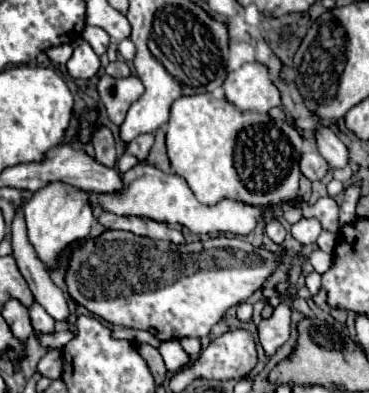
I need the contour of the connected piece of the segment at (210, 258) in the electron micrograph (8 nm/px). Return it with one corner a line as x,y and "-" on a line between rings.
105,231
97,239
87,239
71,253
67,287
77,303
113,325
145,329
159,341
181,337
201,339
229,307
249,299
257,289
263,287
263,283
277,271
281,257
283,253
269,251
265,247
253,247
241,237
217,237
209,241
175,245
169,241
137,237
127,231

